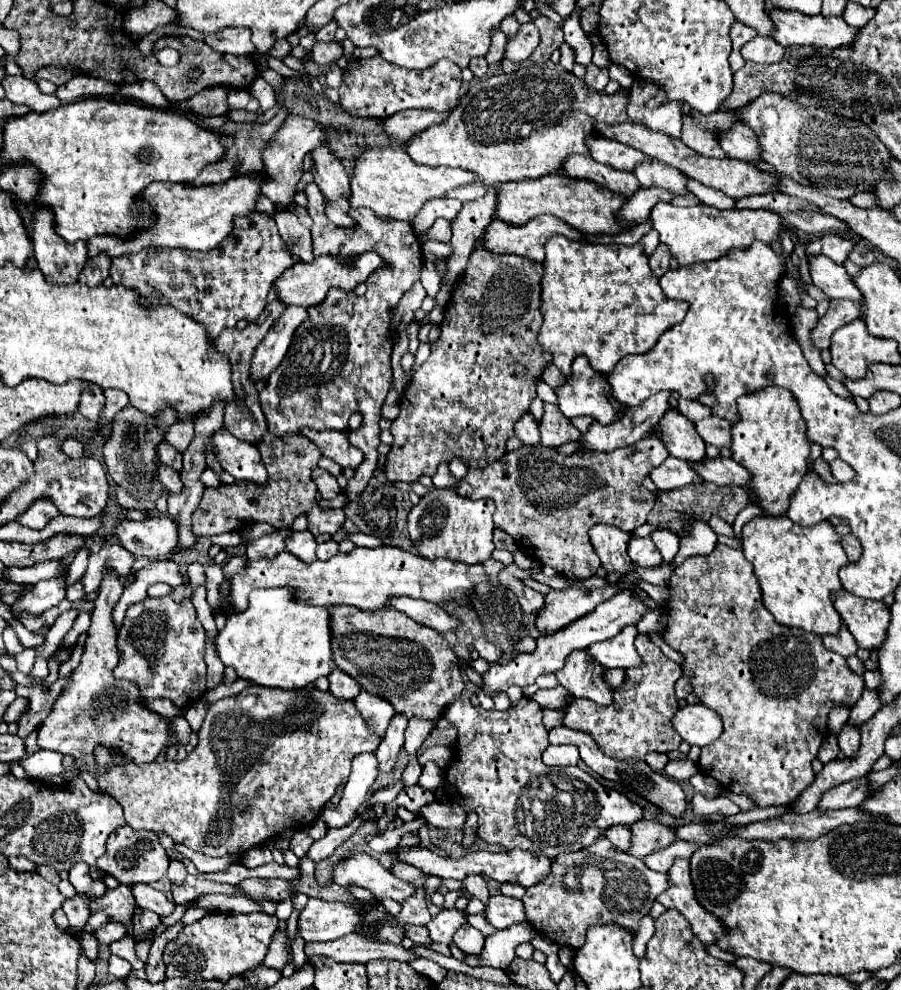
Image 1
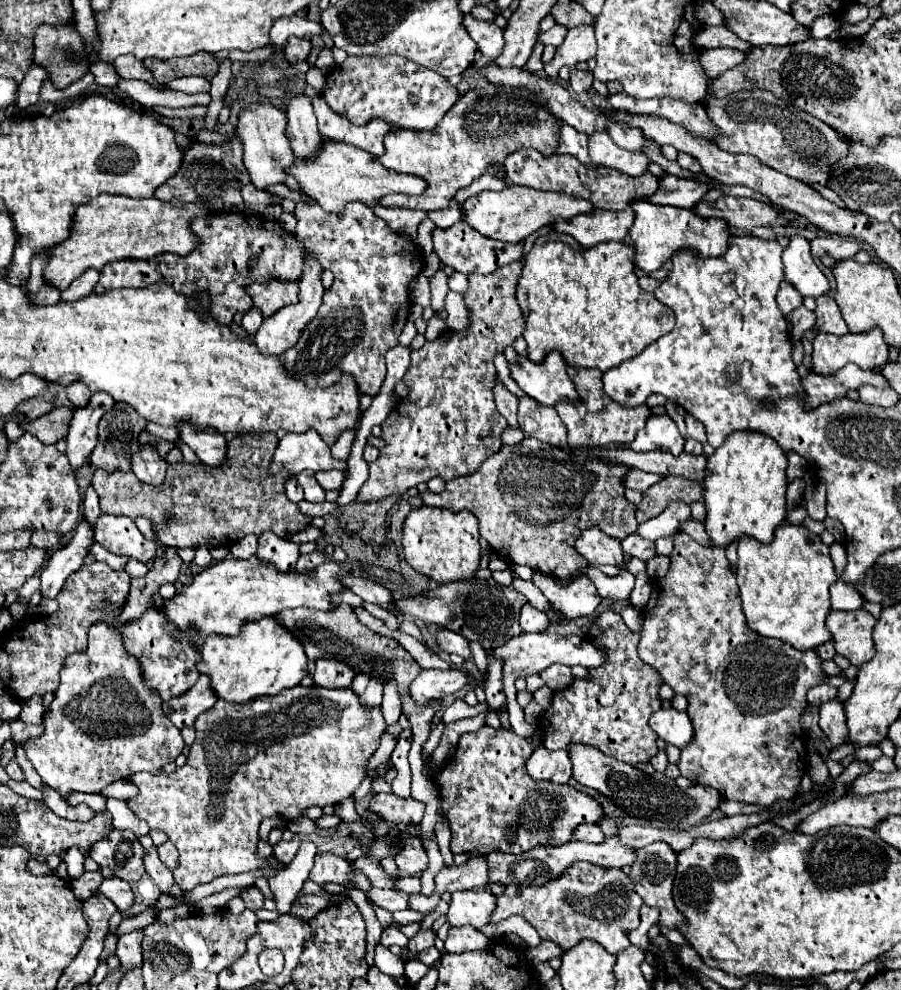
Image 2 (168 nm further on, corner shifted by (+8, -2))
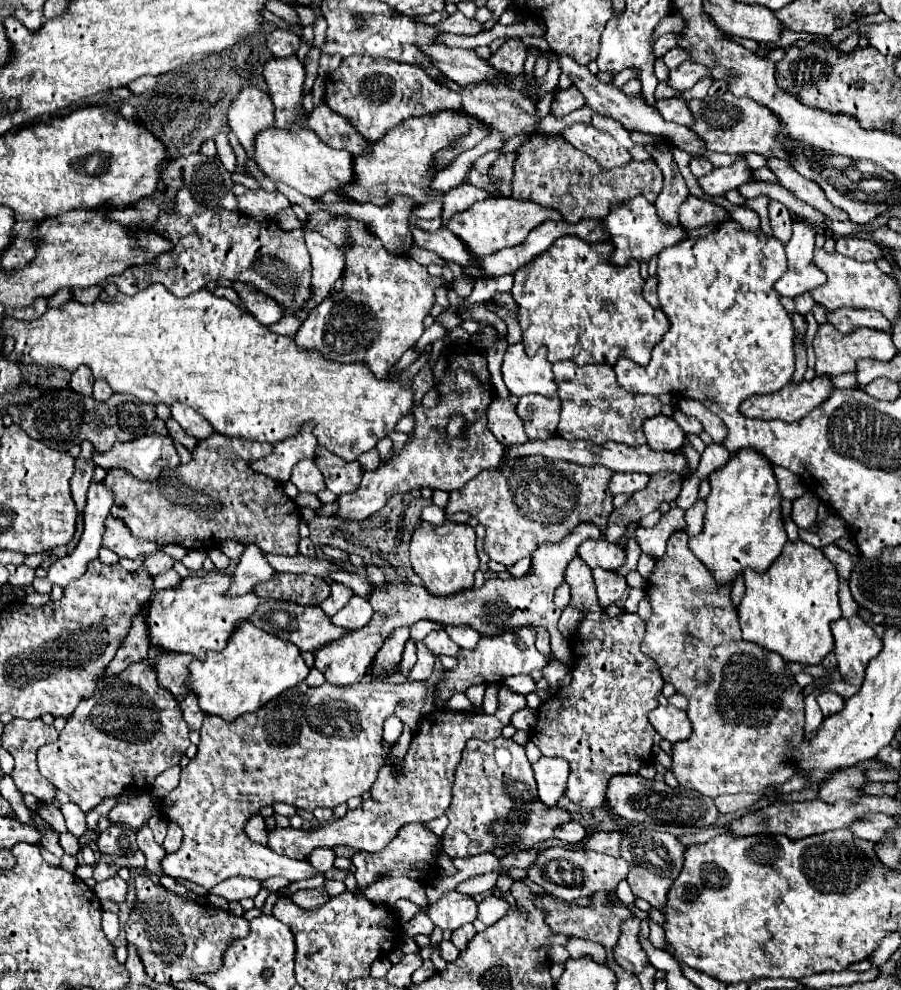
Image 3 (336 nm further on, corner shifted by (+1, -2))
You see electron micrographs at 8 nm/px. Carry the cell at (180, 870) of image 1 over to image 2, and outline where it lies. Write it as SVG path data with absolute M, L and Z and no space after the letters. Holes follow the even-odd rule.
M170 839L158 847L158 855L160 855L160 859L162 859L162 863L166 867L174 869L178 865L178 851L176 851L176 847L174 847L174 843Z

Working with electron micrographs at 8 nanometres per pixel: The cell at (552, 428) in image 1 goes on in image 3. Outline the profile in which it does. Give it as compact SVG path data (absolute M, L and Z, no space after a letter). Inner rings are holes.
M525 395L519 397L517 413L523 419L525 433L529 439L551 439L557 435L561 401L559 397L543 397L543 395Z

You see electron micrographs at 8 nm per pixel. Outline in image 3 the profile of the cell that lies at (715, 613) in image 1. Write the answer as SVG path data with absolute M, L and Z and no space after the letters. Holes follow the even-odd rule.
M679 531L679 533L675 533L675 535L669 537L667 551L665 551L663 559L659 559L657 565L655 565L655 569L653 569L653 575L651 575L649 585L647 585L647 593L651 597L653 615L647 621L647 633L645 633L645 639L641 643L641 651L659 665L663 679L667 683L671 683L677 689L677 693L681 693L681 695L685 695L689 699L687 715L689 715L691 725L693 725L693 735L687 741L683 741L683 743L675 743L673 745L673 755L671 755L673 757L673 773L675 773L679 785L683 785L687 789L695 789L695 791L699 791L699 793L715 799L717 795L725 795L725 793L765 793L769 787L783 785L785 781L789 781L795 775L795 769L797 769L797 765L791 759L793 747L797 747L803 741L803 725L805 725L803 693L801 693L801 687L795 683L795 675L787 671L789 663L781 655L777 655L777 653L773 653L773 651L769 651L765 647L759 647L757 643L741 639L739 611L737 611L737 607L731 601L731 585L715 581L715 575L689 549L687 535ZM699 667L709 667L711 669L711 677L707 681L699 681Z

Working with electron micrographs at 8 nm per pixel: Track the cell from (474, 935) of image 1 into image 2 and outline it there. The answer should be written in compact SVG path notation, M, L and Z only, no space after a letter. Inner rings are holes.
M450 927L448 939L444 941L444 949L448 953L466 953L466 951L476 951L484 949L484 945L490 939L484 937L478 929L474 927Z

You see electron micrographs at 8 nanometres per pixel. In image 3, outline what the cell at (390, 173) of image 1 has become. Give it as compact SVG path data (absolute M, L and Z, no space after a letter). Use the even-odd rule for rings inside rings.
M273 127L263 131L255 141L253 159L271 179L283 181L311 199L321 199L325 193L339 191L355 181L353 155L343 149L327 147L311 129L279 131L277 127Z

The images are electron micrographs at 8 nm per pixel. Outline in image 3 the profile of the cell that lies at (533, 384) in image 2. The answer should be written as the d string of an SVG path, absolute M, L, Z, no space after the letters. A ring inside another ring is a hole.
M523 343L509 345L503 357L501 371L507 389L517 397L527 393L551 397L557 393L557 381L547 359L547 347L541 347L535 357L529 357Z

